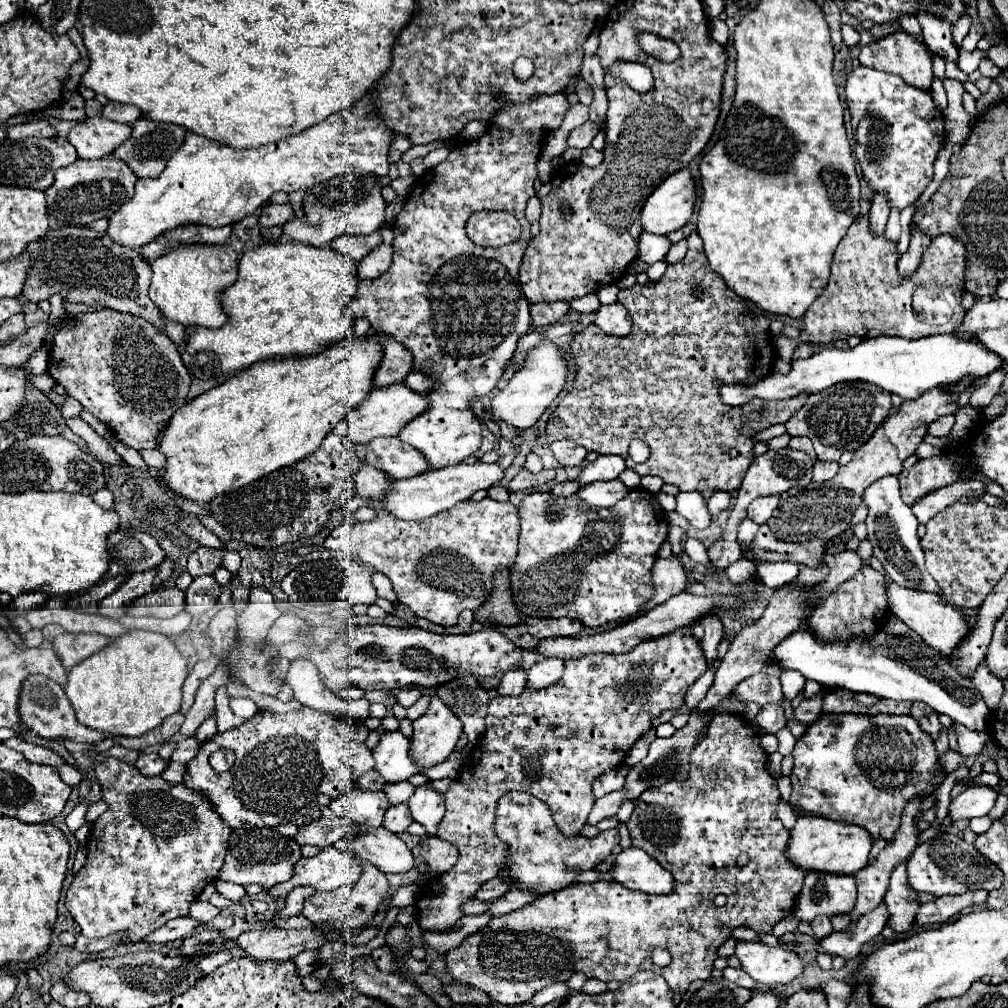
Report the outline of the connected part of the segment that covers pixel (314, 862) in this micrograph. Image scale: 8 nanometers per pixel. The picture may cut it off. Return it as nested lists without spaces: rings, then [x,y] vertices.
[[[322,848],[320,854],[312,858],[300,858],[294,876],[288,882],[282,882],[268,892],[280,900],[286,898],[288,892],[296,886],[314,886],[316,890],[336,890],[346,884],[356,884],[360,880],[362,866],[358,858],[352,858],[348,852],[340,852],[336,848]]]

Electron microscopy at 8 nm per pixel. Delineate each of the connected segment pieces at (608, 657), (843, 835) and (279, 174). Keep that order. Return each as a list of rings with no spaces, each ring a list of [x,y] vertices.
[[[680,628],[672,634],[666,634],[666,636],[660,636],[660,638],[654,638],[654,640],[644,640],[640,646],[636,646],[634,650],[626,652],[626,654],[584,654],[580,658],[570,658],[570,660],[564,660],[564,674],[560,676],[560,680],[544,690],[524,690],[520,696],[496,696],[490,706],[488,706],[488,714],[486,714],[486,734],[482,736],[482,740],[470,750],[470,756],[464,760],[462,764],[462,772],[460,776],[452,782],[452,786],[446,790],[444,798],[446,798],[446,814],[438,826],[438,838],[442,840],[448,840],[452,842],[458,850],[460,850],[460,856],[458,856],[458,862],[452,870],[436,876],[430,880],[430,884],[422,884],[420,888],[420,894],[418,894],[418,900],[416,900],[416,924],[420,926],[422,932],[446,932],[448,928],[452,928],[456,924],[458,918],[462,918],[462,904],[466,900],[472,900],[476,896],[476,890],[480,890],[480,886],[492,878],[496,878],[502,868],[508,864],[508,844],[504,840],[500,840],[496,836],[496,830],[494,830],[494,818],[496,818],[496,806],[498,806],[498,800],[512,792],[512,790],[522,790],[522,792],[528,792],[536,798],[540,798],[552,812],[552,818],[560,830],[560,834],[564,836],[578,836],[582,826],[586,824],[586,818],[594,806],[594,794],[592,794],[592,784],[598,776],[614,770],[616,766],[620,766],[628,754],[628,750],[634,746],[634,742],[644,736],[650,728],[652,728],[652,720],[658,718],[664,710],[680,710],[684,706],[684,694],[688,690],[688,686],[700,678],[702,674],[706,672],[706,664],[704,664],[704,654],[700,650],[700,644],[696,642],[696,638],[692,636],[690,628]]]
[[[800,816],[794,830],[790,832],[786,856],[796,868],[806,872],[826,872],[826,874],[856,874],[868,864],[868,854],[872,850],[872,838],[866,830],[854,824],[832,822],[818,816]]]
[[[364,96],[354,109],[344,110],[329,116],[325,121],[300,132],[298,136],[288,136],[286,140],[278,140],[272,144],[264,144],[252,150],[234,150],[230,146],[218,144],[214,140],[208,140],[200,134],[188,132],[182,146],[168,158],[168,166],[164,172],[150,180],[140,178],[136,182],[134,196],[112,214],[108,220],[106,234],[120,246],[128,248],[140,248],[148,242],[152,242],[156,236],[164,234],[166,230],[186,226],[186,224],[204,224],[204,226],[230,226],[238,220],[242,220],[248,214],[254,214],[260,206],[270,202],[270,196],[284,190],[308,190],[310,186],[320,184],[322,180],[330,180],[332,176],[340,176],[346,172],[354,174],[376,174],[386,176],[388,174],[388,148],[394,134],[384,126],[384,120],[380,120],[374,114],[372,98]]]

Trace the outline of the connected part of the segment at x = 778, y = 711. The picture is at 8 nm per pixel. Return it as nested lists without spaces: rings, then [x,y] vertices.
[[[768,704],[764,706],[758,716],[756,722],[770,734],[776,734],[778,730],[782,730],[786,726],[786,716],[784,716],[784,708],[778,704]]]

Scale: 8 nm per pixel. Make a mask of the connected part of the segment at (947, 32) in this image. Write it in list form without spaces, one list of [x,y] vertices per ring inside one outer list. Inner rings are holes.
[[[916,14],[916,18],[920,22],[926,46],[934,54],[956,62],[958,50],[952,44],[952,26],[948,22],[944,22],[942,18],[932,18],[932,14]]]

